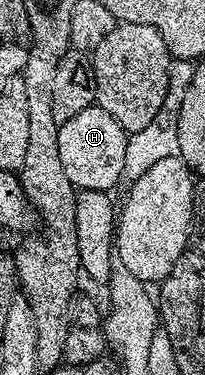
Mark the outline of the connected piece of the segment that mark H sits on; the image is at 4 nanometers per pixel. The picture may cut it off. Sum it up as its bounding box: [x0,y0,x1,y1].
[58,104,127,191]

